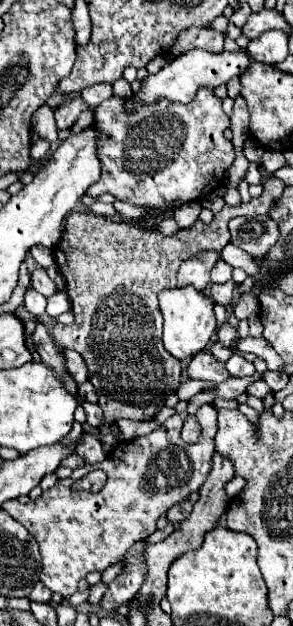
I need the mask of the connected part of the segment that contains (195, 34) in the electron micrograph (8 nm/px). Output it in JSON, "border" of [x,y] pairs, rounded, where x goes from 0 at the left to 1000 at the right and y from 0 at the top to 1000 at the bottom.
{"border":[[[638,45],[597,61],[584,73],[584,86],[611,89],[652,77],[686,77],[686,80],[747,86],[761,80],[761,54],[720,45]]]}

